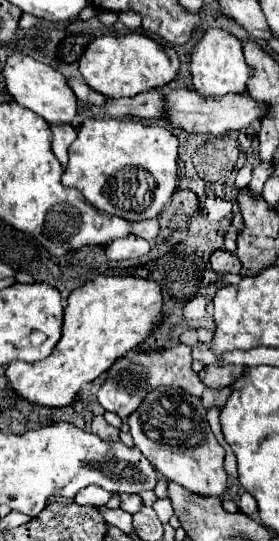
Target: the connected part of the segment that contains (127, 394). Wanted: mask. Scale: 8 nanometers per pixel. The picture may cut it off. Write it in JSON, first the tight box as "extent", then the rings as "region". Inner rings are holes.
{"extent":[97,342,205,420],"region":[[[181,342],[175,344],[173,348],[161,350],[161,352],[131,350],[127,356],[119,358],[111,366],[105,384],[97,392],[97,400],[107,412],[113,412],[113,414],[117,414],[119,418],[125,420],[131,412],[135,412],[135,408],[139,406],[139,402],[143,402],[143,396],[151,388],[159,388],[159,386],[167,386],[167,384],[179,384],[189,394],[201,398],[205,386],[199,380],[199,376],[191,370],[191,362],[193,362],[191,360],[191,348],[181,344]]]}

